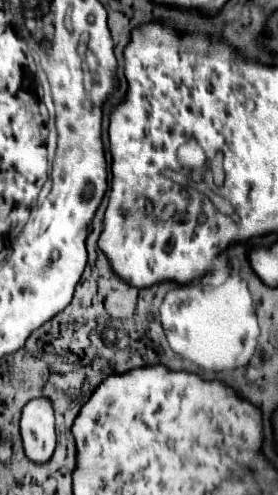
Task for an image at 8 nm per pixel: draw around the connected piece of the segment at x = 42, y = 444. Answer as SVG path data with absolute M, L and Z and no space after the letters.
M36 397L26 403L20 419L20 433L24 441L24 451L32 461L44 463L52 457L56 447L56 433L54 409L48 397Z

